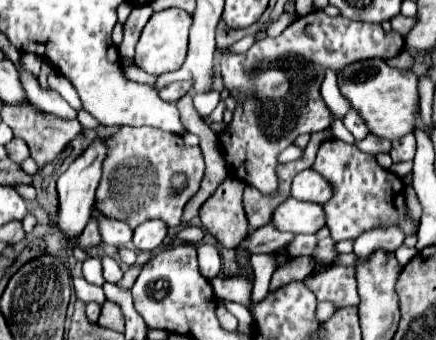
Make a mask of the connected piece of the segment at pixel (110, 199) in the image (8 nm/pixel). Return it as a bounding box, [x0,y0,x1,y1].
[96,126,204,230]

